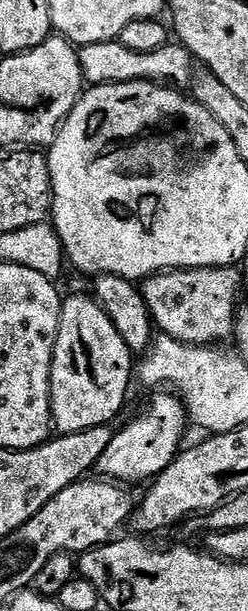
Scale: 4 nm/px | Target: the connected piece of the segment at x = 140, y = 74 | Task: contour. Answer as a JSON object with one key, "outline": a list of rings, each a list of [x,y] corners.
{"outline":[[[116,39],[100,41],[96,45],[78,47],[78,60],[83,80],[92,87],[109,83],[146,81],[169,85],[175,89],[186,89],[193,84],[196,74],[194,56],[177,41],[165,43],[160,49],[152,49],[152,53],[136,53],[136,49],[128,49],[128,45]]]}

